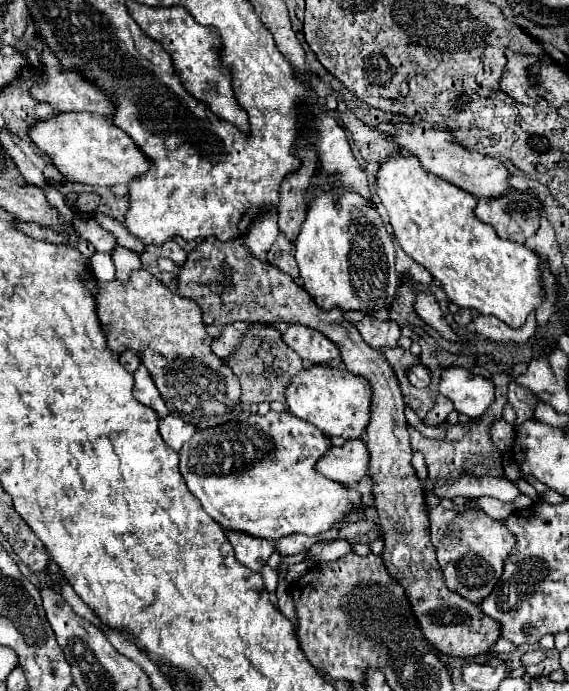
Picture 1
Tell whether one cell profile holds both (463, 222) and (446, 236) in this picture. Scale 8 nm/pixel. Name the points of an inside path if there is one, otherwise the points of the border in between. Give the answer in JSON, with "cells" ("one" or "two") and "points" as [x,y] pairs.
{"cells":"one","points":[[448,223]]}

